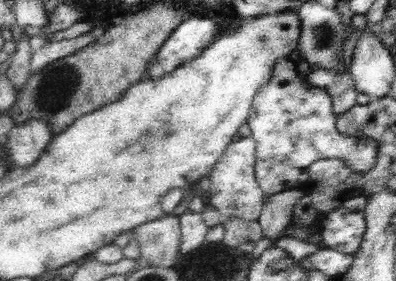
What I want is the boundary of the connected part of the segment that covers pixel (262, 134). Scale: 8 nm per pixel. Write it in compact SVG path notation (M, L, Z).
M288 59L277 60L271 79L259 87L253 97L247 123L256 141L255 179L264 195L302 187L308 180L311 164L323 159L339 158L355 173L365 173L377 163L379 149L377 139L349 137L336 126L331 96L321 87L309 85L301 79L295 66Z

